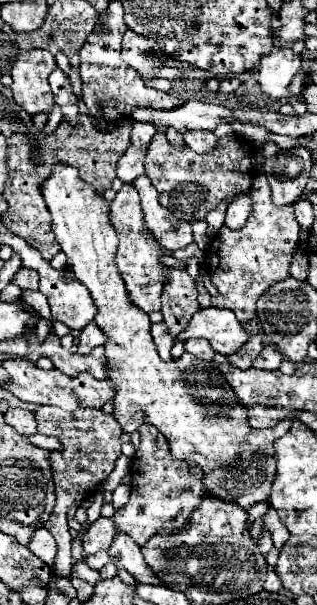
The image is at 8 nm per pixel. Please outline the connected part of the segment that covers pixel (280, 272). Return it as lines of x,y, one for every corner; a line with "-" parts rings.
263,172
255,174
249,194
253,210
245,226
239,230
221,228
205,250
209,278
217,288
217,296
211,298
211,306
235,312
241,324
247,324
255,316
255,302
271,284
289,278
289,264
301,232
293,206
275,206
269,192
267,176

